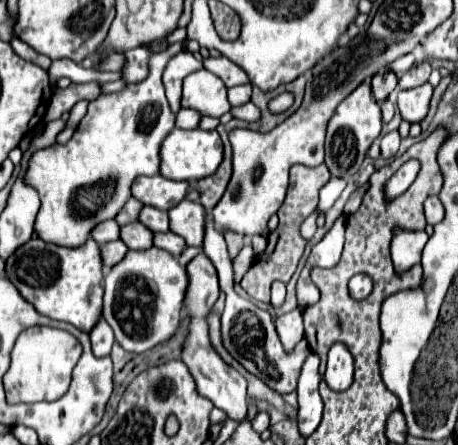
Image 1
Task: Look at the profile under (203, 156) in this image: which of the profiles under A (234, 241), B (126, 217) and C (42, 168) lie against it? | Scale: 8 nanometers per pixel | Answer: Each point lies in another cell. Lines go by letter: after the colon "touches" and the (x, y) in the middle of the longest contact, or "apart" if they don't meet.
A: apart
B: apart
C: touches (160, 149)

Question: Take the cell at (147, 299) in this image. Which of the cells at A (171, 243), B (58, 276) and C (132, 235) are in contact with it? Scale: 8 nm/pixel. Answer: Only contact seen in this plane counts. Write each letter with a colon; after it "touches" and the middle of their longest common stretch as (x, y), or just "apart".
A: touches (166, 251)
B: touches (103, 294)
C: touches (142, 249)

